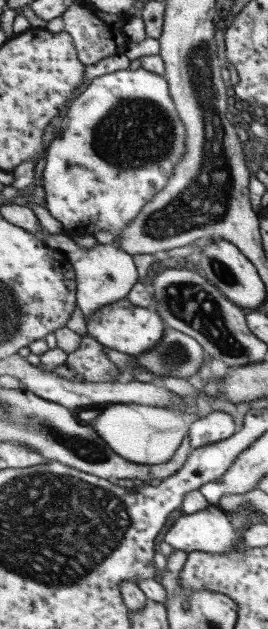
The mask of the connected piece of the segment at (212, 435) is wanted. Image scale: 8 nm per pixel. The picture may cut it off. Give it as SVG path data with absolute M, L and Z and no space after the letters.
M217 411L193 422L190 425L189 436L194 450L229 439L235 431L237 431L237 425L233 417Z

